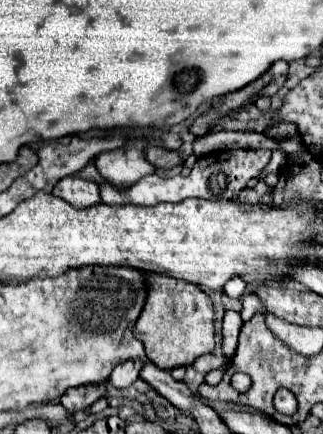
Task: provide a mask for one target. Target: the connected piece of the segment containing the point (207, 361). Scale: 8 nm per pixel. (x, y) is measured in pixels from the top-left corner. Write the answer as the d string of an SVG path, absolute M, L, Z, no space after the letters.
M210 353L210 355L204 355L204 357L200 357L198 361L194 361L194 365L192 365L192 367L194 367L198 373L206 375L208 371L222 367L226 361L228 361L226 357L218 357L218 355L212 355L212 353Z

